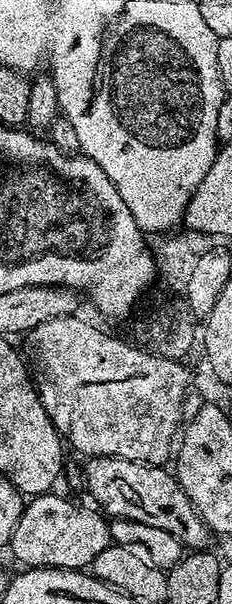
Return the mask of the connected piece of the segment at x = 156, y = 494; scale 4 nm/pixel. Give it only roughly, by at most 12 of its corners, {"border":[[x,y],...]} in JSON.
{"border":[[89,457],[88,493],[109,518],[147,523],[188,551],[209,527],[175,472]]}

